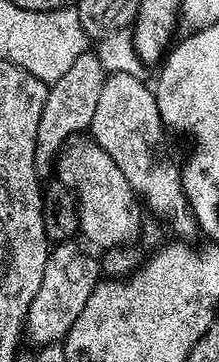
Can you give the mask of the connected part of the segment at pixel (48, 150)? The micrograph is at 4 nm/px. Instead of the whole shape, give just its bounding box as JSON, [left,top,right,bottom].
[35,52,105,179]

